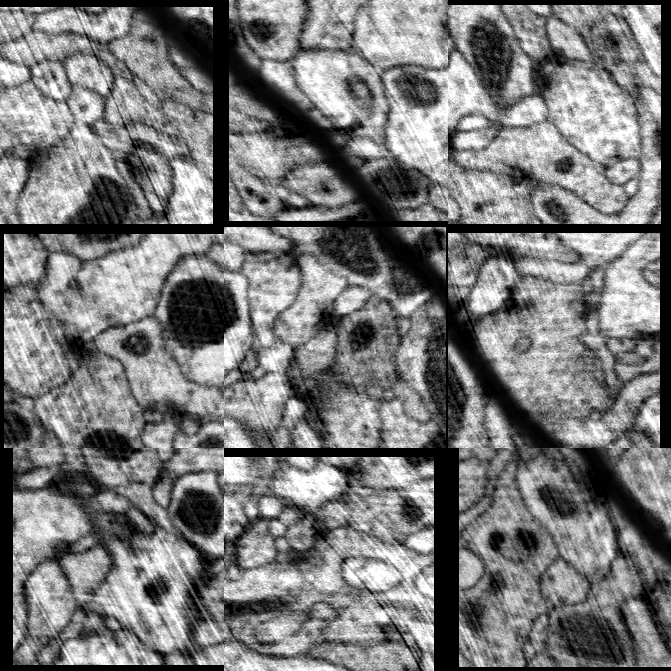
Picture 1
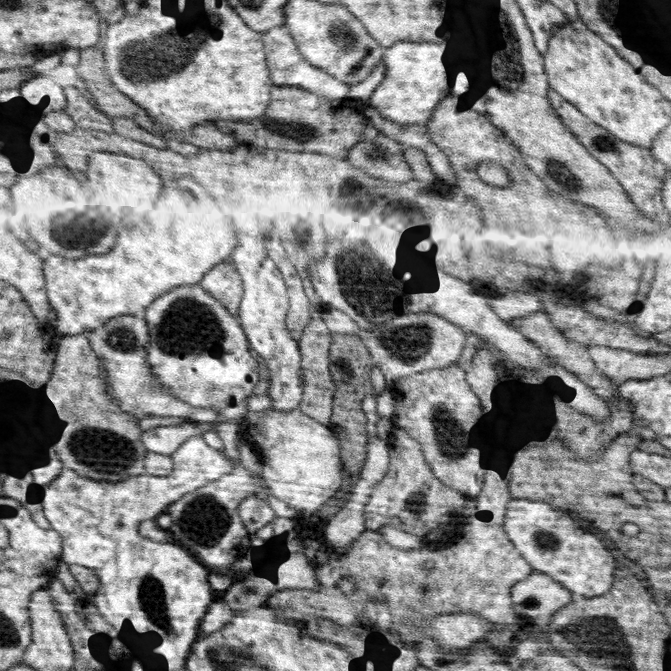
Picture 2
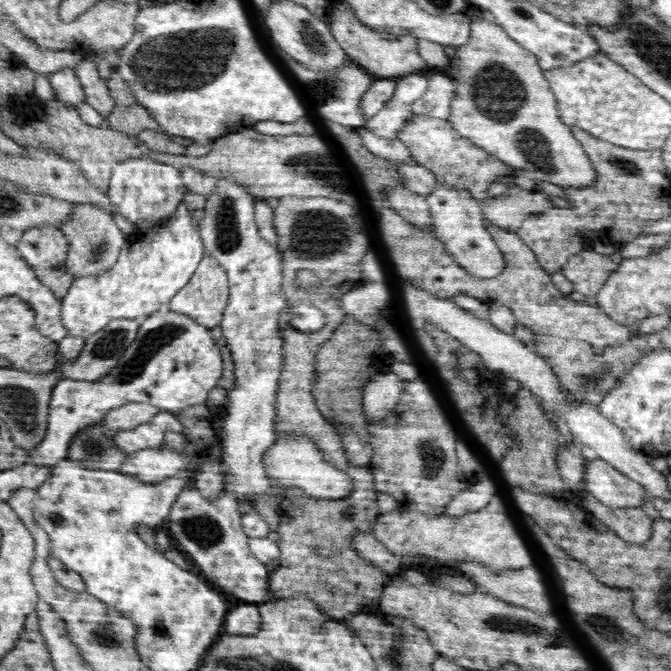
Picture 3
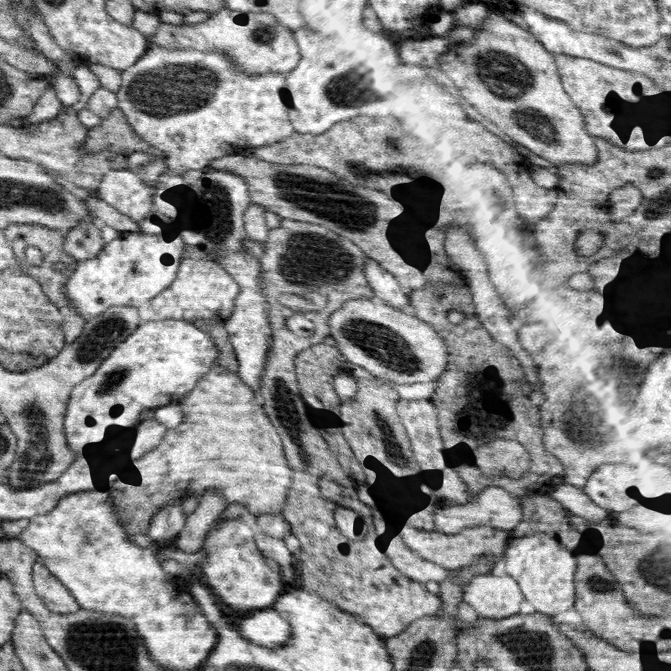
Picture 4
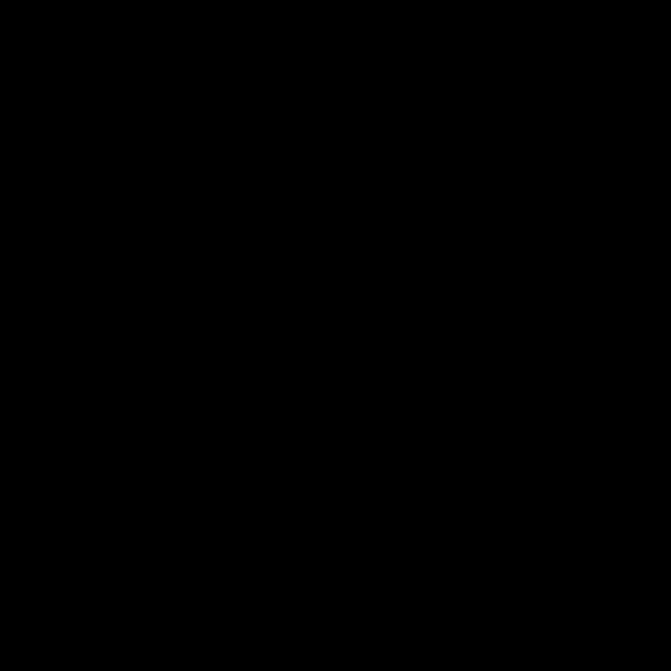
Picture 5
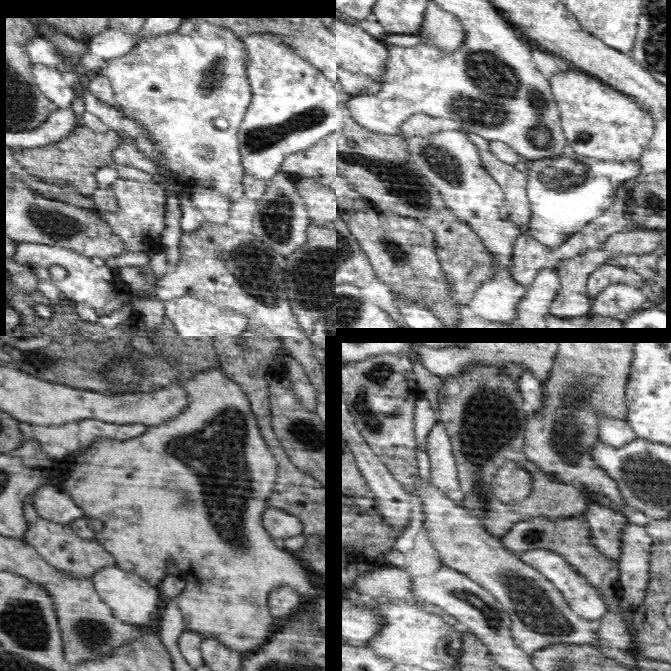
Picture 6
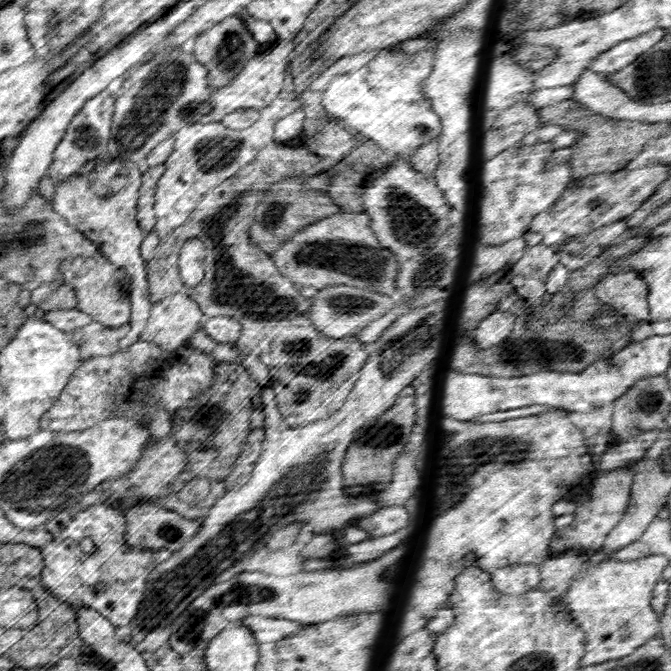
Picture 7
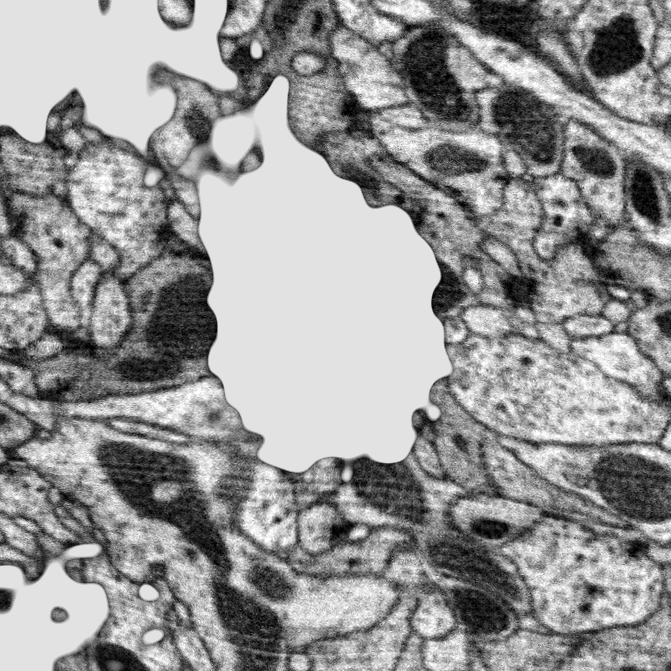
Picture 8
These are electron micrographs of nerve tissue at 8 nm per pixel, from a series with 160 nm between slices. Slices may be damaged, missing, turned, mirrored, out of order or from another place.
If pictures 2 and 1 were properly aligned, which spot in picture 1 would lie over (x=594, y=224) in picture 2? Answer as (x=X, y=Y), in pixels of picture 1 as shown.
(x=558, y=238)

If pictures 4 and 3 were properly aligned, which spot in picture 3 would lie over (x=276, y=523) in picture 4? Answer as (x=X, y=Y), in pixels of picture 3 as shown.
(x=270, y=528)

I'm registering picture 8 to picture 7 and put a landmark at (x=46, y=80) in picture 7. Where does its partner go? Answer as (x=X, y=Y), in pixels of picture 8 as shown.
(x=639, y=91)

